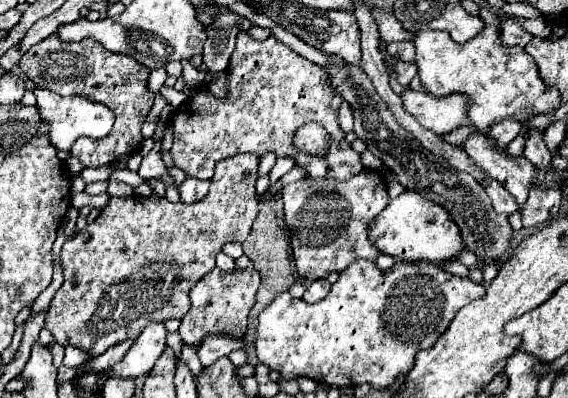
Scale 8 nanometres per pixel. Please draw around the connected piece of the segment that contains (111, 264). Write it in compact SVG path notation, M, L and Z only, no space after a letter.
M239 154L239 156L225 158L223 162L219 162L215 166L215 176L211 178L211 190L209 190L209 194L203 200L193 202L193 204L183 204L183 202L173 204L167 198L157 198L157 196L151 196L151 198L143 198L143 196L111 198L109 204L97 216L97 220L89 222L75 238L69 238L63 244L61 264L63 264L65 282L57 290L57 294L55 294L55 298L53 298L51 306L49 306L47 318L45 318L45 328L53 334L53 338L57 340L57 344L61 344L61 346L69 346L69 344L71 346L79 346L81 350L87 350L91 356L99 356L107 348L111 348L111 346L115 346L119 342L125 342L127 338L137 338L149 322L167 322L171 318L183 318L183 314L187 314L187 310L191 308L191 300L189 300L191 288L195 286L195 282L199 282L203 276L207 276L215 268L215 256L221 252L223 244L227 244L227 242L239 242L241 244L241 242L245 242L245 238L251 232L253 220L257 218L257 212L259 212L259 208L257 208L257 192L255 192L259 160L261 160L261 156L257 156L257 154Z

